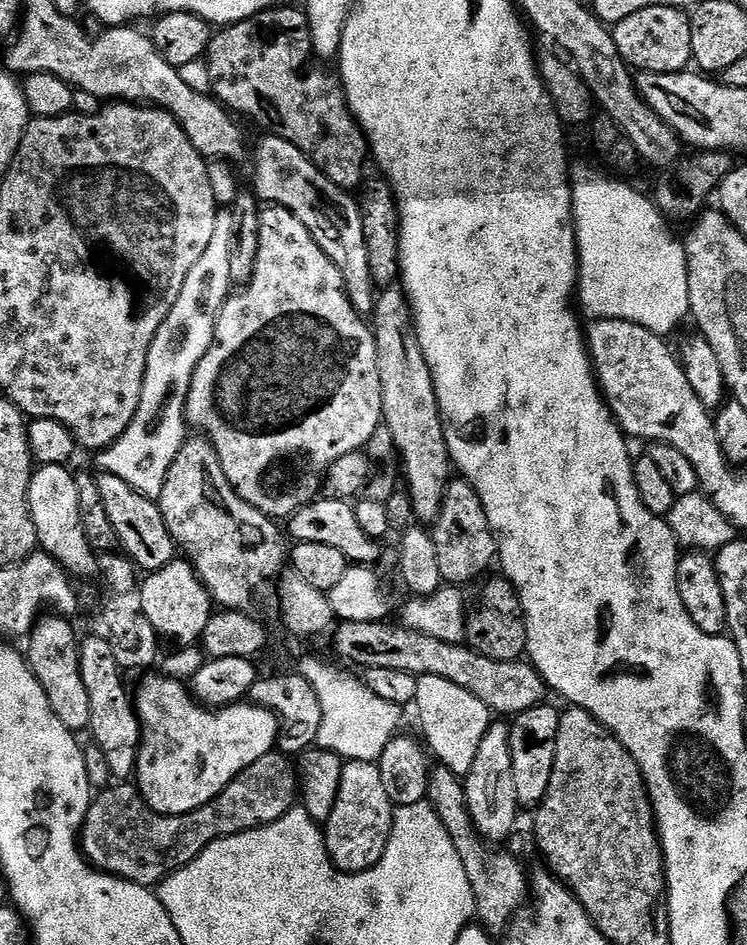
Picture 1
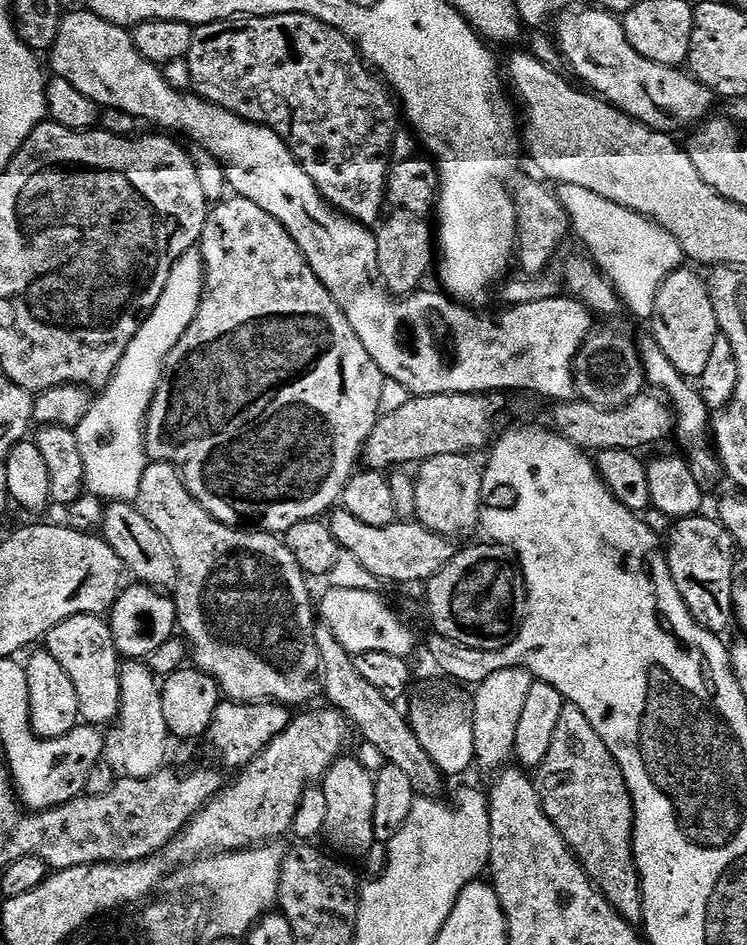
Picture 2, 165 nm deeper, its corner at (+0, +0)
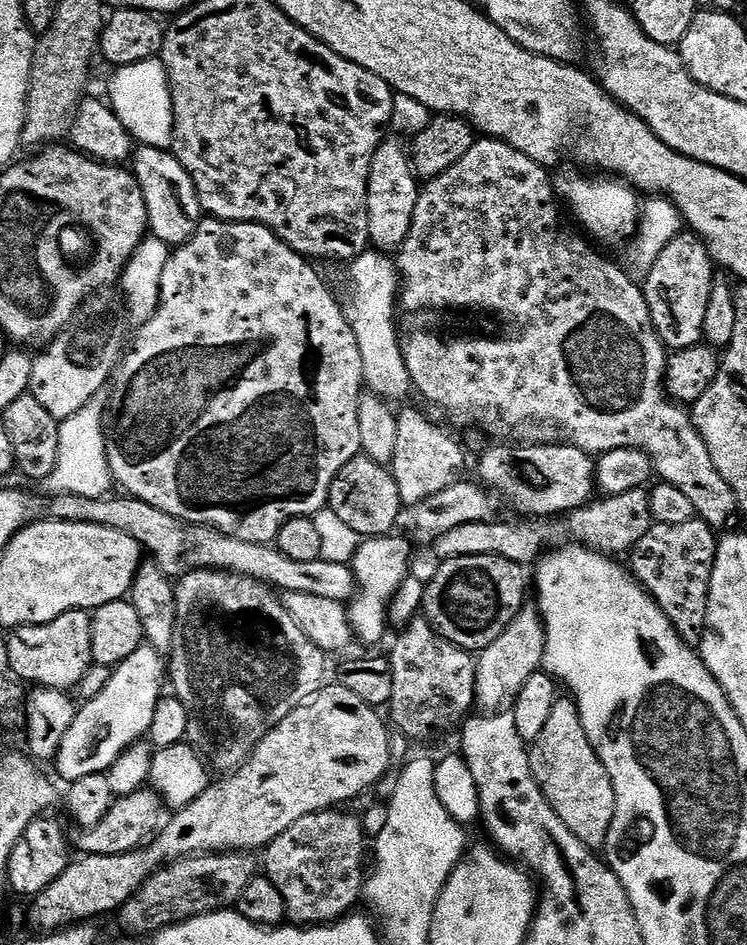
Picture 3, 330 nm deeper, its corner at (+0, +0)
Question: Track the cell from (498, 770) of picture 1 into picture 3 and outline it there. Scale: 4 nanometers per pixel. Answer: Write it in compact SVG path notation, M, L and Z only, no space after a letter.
M526 606L489 648L476 660L476 699L484 710L500 710L511 705L526 686L526 678L541 671L544 663L544 621L535 607Z

